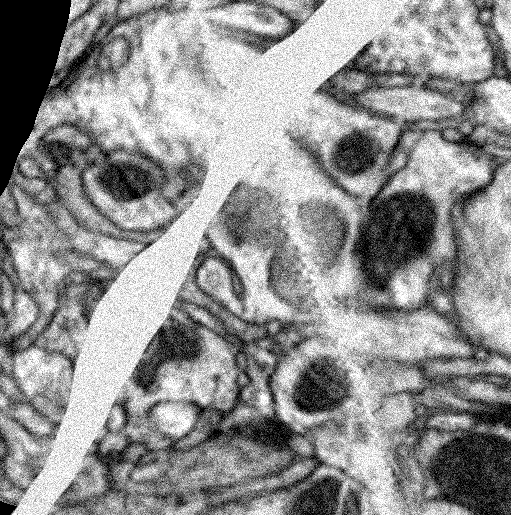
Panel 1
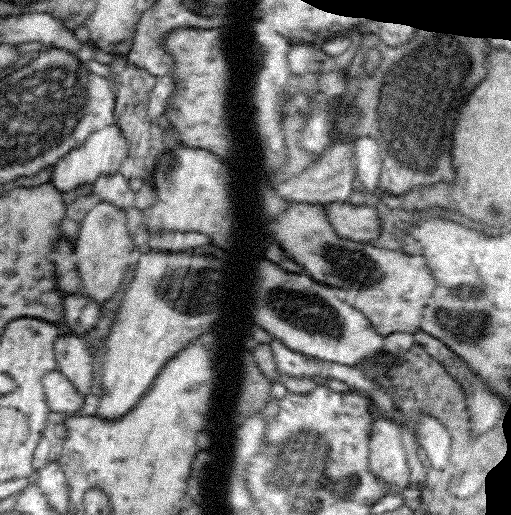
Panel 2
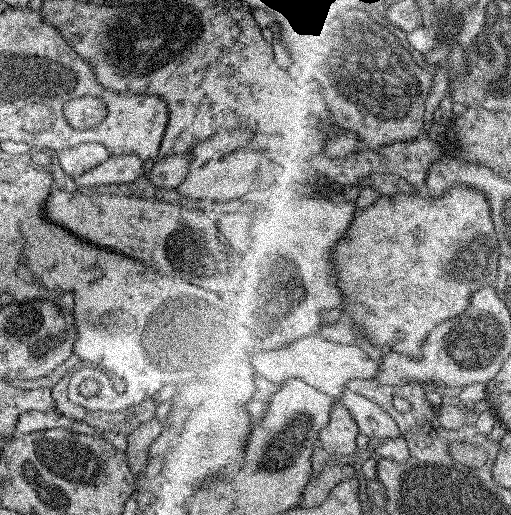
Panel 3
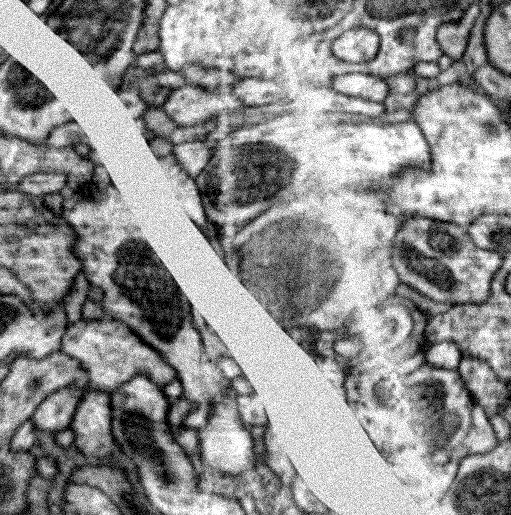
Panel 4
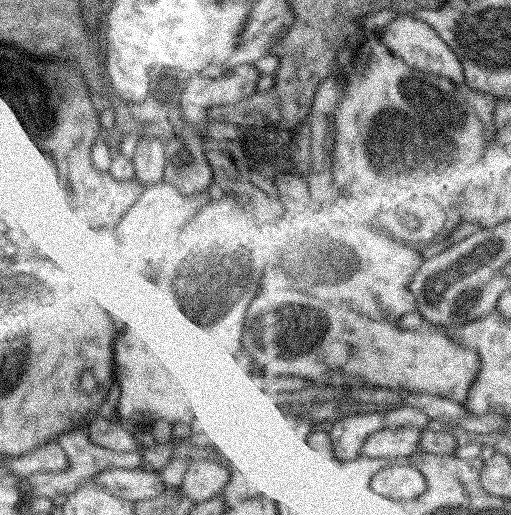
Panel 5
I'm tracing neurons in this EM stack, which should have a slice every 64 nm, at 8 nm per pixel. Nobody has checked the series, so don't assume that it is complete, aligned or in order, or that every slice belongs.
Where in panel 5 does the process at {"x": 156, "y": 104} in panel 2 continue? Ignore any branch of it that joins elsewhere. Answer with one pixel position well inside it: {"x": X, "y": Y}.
{"x": 110, "y": 433}

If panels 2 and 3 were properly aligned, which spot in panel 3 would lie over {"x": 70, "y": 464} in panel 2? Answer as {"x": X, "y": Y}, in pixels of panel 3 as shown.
{"x": 4, "y": 170}

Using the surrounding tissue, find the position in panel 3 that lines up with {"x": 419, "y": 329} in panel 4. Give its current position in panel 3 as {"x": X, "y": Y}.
{"x": 61, "y": 397}

